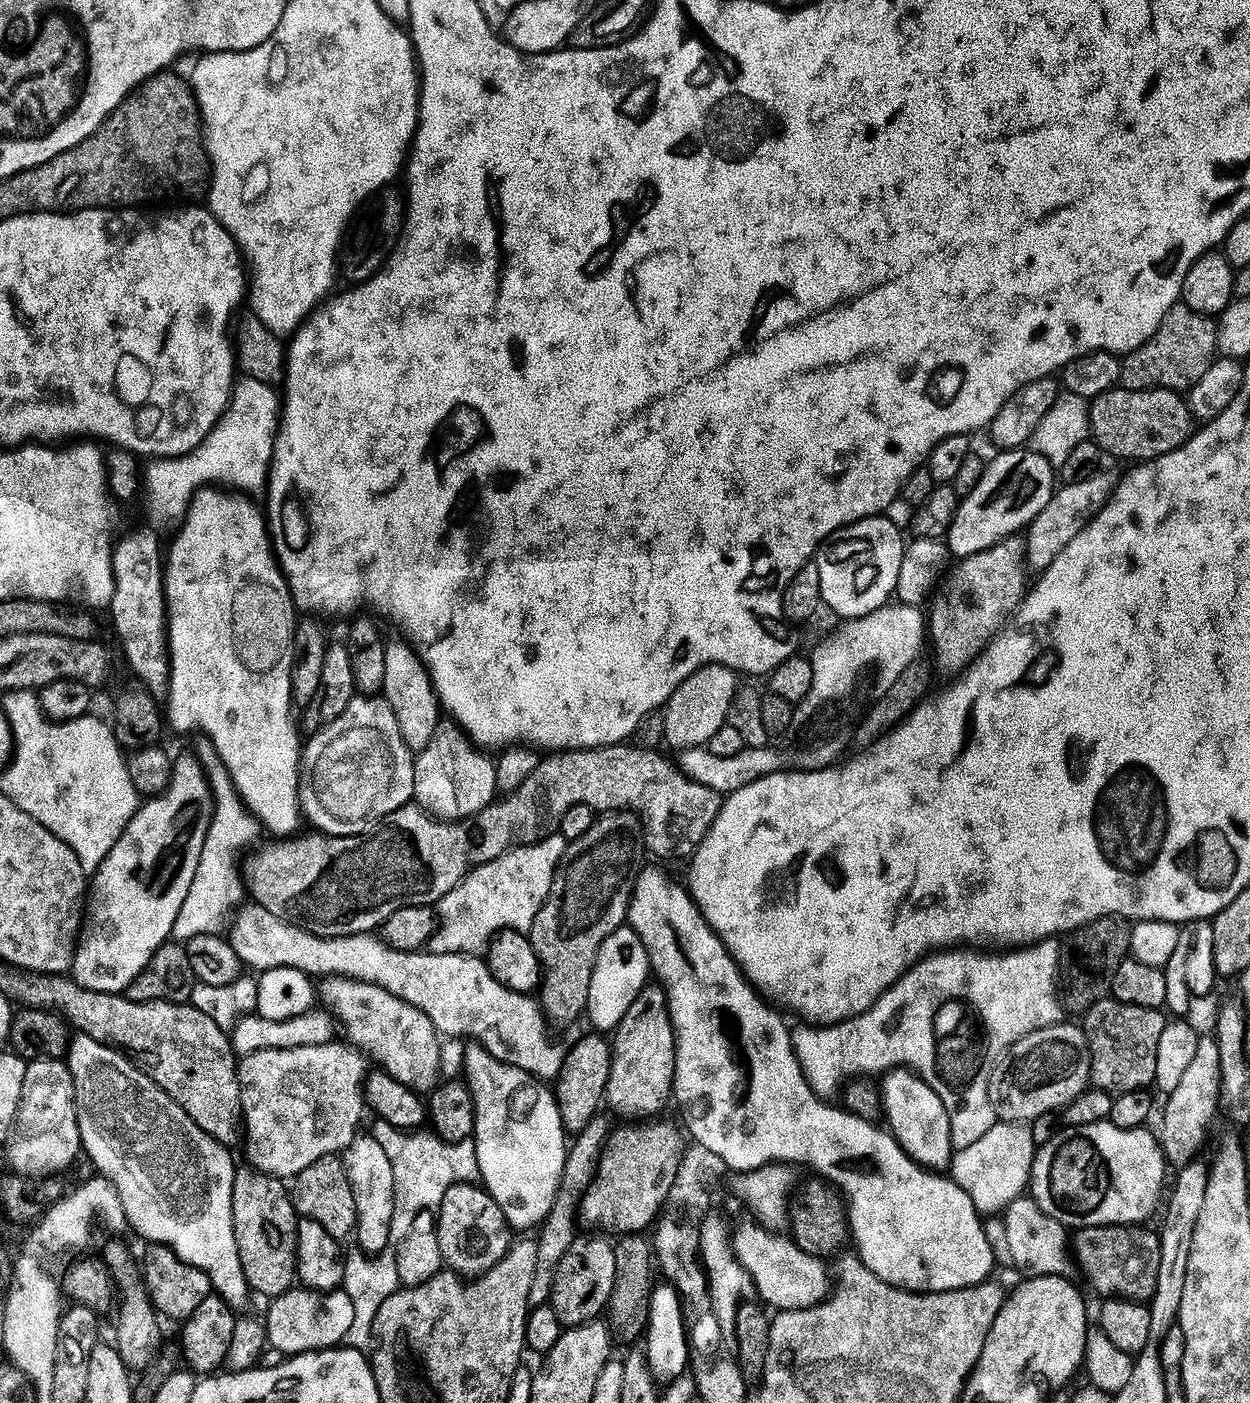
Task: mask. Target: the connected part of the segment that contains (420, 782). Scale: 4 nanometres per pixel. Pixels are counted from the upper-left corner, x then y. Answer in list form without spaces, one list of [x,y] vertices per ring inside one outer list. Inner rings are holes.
[[[440,723],[426,750],[415,757],[414,796],[433,813],[443,814],[448,818],[472,818],[497,799],[497,761],[484,753],[487,751],[477,747],[466,735],[464,728],[452,724]]]

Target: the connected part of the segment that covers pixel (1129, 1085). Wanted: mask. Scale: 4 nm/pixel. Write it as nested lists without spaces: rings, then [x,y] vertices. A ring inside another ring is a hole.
[[[1101,998],[1089,1008],[1092,1009],[1088,1012],[1086,1027],[1090,1046],[1096,1047],[1096,1069],[1092,1071],[1095,1087],[1120,1094],[1147,1089],[1156,1078],[1158,1045],[1170,1023],[1169,1017],[1164,1017],[1159,1008],[1143,1008],[1138,1004],[1118,1006],[1115,998]]]

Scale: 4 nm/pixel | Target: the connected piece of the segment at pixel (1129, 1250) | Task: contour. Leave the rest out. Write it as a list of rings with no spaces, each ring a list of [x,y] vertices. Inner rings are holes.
[[[1092,1218],[1089,1224],[1084,1224],[1074,1232],[1074,1248],[1080,1254],[1086,1271],[1092,1275],[1092,1280],[1100,1288],[1124,1288],[1127,1284],[1136,1284],[1143,1276],[1151,1277],[1160,1267],[1160,1246],[1162,1243],[1159,1235],[1155,1236],[1148,1228],[1127,1228],[1124,1224],[1107,1224],[1104,1220]]]

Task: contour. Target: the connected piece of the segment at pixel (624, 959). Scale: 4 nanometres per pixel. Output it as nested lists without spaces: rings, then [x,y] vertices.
[[[628,926],[617,927],[605,937],[600,946],[594,978],[590,982],[587,1015],[592,1015],[594,1023],[609,1030],[615,1029],[638,998],[638,994],[649,983],[648,972],[650,976],[648,949],[638,942],[637,933]]]

